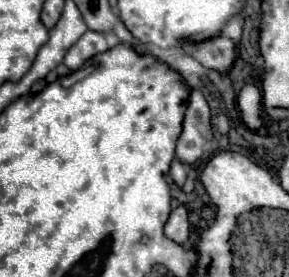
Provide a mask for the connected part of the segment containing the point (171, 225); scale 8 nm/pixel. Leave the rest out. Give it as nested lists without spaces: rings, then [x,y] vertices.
[[[177,206],[175,210],[171,210],[171,216],[165,224],[165,236],[177,244],[185,244],[189,240],[189,234],[191,234],[191,228],[187,222],[187,208]]]

